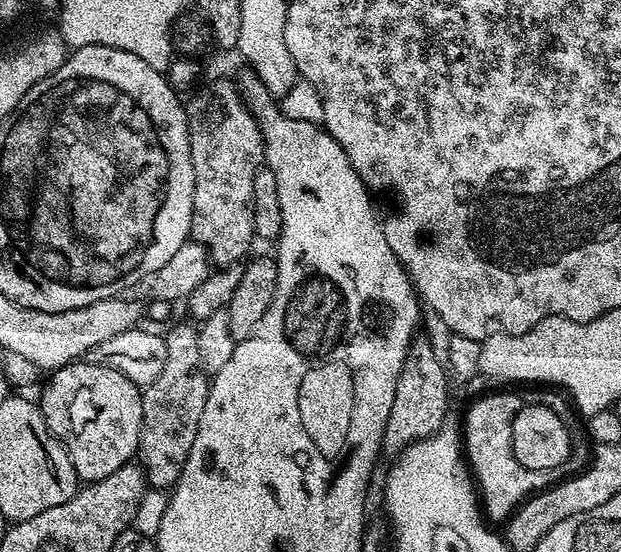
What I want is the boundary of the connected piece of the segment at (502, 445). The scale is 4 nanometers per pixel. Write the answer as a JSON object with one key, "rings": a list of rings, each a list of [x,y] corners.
{"rings":[[[482,394],[470,405],[465,415],[465,427],[463,423],[463,451],[479,484],[484,514],[494,524],[501,525],[530,495],[542,490],[547,475],[543,471],[527,469],[527,465],[519,465],[511,449],[511,421],[515,421],[515,413],[519,413],[523,399],[517,395],[493,394]]]}

